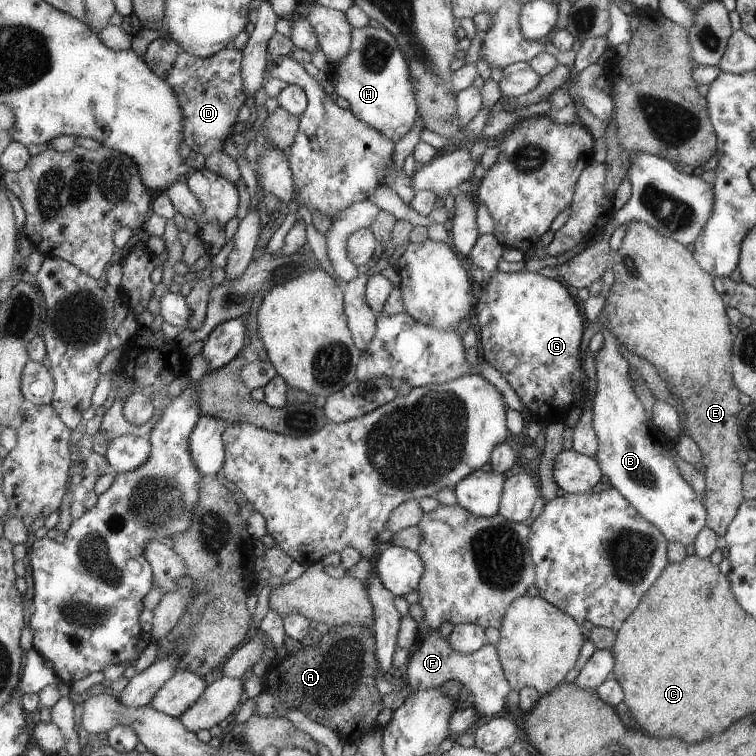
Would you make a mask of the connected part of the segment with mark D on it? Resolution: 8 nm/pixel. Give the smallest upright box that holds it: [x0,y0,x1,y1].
[143,38,245,158]

